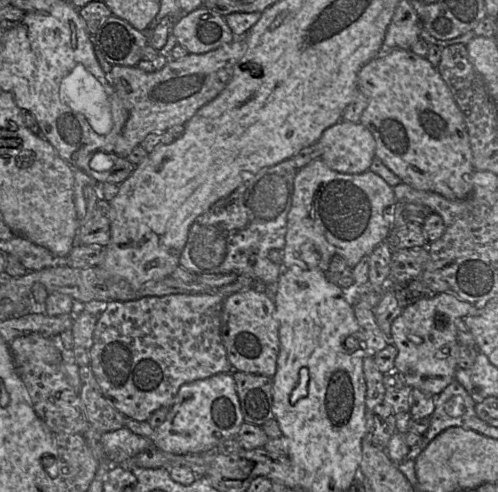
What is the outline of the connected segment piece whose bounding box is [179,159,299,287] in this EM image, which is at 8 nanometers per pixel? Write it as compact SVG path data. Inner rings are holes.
M292 159L249 175L229 196L199 215L188 231L179 265L196 274L236 273L275 287L283 266L269 260L272 249L285 247L287 216L292 205L297 169Z

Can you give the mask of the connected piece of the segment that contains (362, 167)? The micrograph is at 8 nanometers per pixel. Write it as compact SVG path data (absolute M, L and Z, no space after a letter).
M340 120L327 128L317 142L321 147L321 159L340 173L366 172L376 157L375 138L360 122Z

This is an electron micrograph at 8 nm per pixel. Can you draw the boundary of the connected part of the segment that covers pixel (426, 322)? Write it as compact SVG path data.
M445 292L405 307L391 324L390 342L398 350L395 370L413 389L433 397L439 395L454 380L458 369L459 342L455 322L459 318L476 316L479 311L471 303Z

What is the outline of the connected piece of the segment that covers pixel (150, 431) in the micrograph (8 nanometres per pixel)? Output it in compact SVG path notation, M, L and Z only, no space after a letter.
M218 373L204 379L194 380L183 384L170 407L165 421L157 428L152 428L147 421L136 421L125 418L125 427L133 433L146 437L152 441L154 447L165 452L185 455L213 451L223 441L235 438L244 422L238 398L235 380L232 373Z

